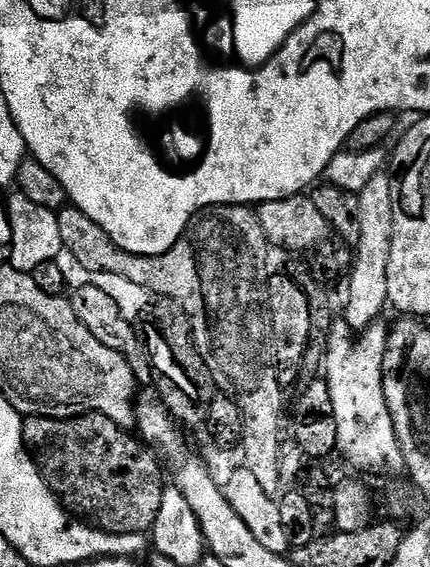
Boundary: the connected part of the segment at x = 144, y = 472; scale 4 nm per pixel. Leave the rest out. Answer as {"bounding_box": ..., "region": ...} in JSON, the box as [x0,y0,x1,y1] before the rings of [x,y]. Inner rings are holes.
{"bounding_box":[22,413,164,534],"region":[[[81,413],[79,417],[26,417],[22,422],[22,439],[26,442],[26,448],[30,450],[34,464],[38,466],[42,478],[46,481],[46,486],[54,492],[62,508],[71,517],[96,529],[103,529],[106,533],[141,533],[149,534],[156,522],[156,515],[159,514],[161,495],[164,488],[162,481],[162,469],[158,466],[158,461],[153,457],[151,450],[137,436],[129,437],[127,430],[123,426],[116,424],[108,415],[99,413]]]}

